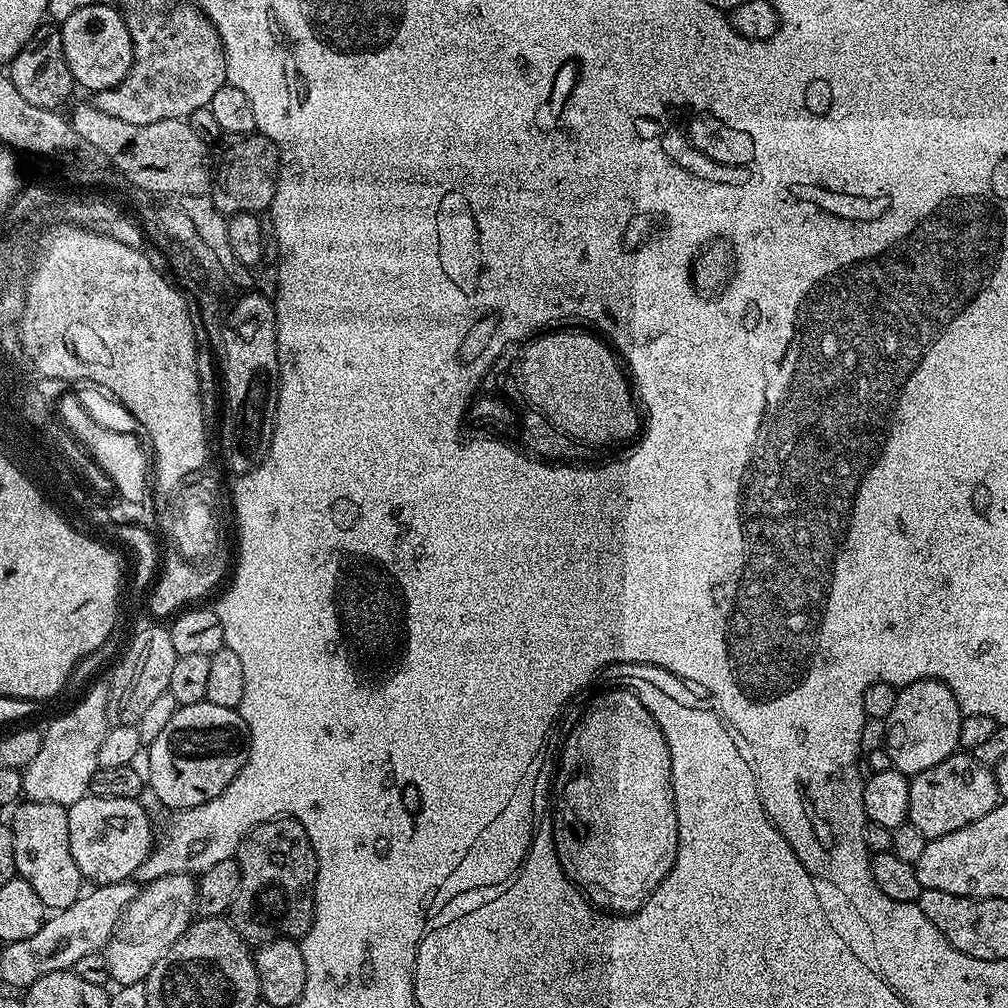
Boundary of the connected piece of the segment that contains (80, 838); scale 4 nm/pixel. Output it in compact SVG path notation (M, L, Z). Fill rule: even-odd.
M83 796L78 802L67 805L68 829L70 830L70 854L78 866L85 881L93 880L93 885L120 884L123 880L132 880L138 866L148 857L154 847L153 817L147 812L139 799L102 798L101 796Z

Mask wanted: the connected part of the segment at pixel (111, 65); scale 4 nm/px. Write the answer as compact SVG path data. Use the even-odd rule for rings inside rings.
M104 2L82 6L65 18L58 29L70 74L79 87L81 84L89 94L95 94L118 86L118 82L126 78L134 58L134 46L119 7L111 8Z

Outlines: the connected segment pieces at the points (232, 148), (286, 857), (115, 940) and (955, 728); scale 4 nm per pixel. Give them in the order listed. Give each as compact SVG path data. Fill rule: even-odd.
M249 132L246 136L225 135L219 141L220 176L218 172L218 188L224 192L211 193L214 206L226 217L238 215L240 212L259 214L271 209L276 178L280 174L280 160L276 157L274 142L270 142L259 132Z
M281 816L278 820L271 820L265 824L259 824L254 830L250 830L250 834L244 837L240 842L240 848L236 851L234 857L240 866L240 881L238 882L238 894L234 898L230 909L230 923L245 941L253 942L257 945L267 944L270 940L279 940L281 938L302 938L310 930L312 925L312 912L316 909L316 855L314 854L314 846L310 842L310 838L306 834L306 830L293 820L290 816Z
M175 872L143 885L136 897L128 903L115 932L108 940L108 974L117 985L143 984L150 970L182 938L194 920L196 906L196 880L187 872Z
M919 680L903 685L896 693L894 710L890 710L883 725L882 746L890 754L893 768L911 778L957 755L961 719L962 713L954 694L941 680Z

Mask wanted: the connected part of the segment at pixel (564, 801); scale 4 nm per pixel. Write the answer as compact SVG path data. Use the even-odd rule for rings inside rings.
M631 690L624 692L604 692L600 700L590 707L584 717L572 728L572 733L564 740L564 749L560 752L560 769L556 772L556 809L550 813L552 821L552 841L556 847L556 857L562 866L562 870L568 875L568 879L596 905L597 908L613 914L633 913L638 911L643 904L654 894L657 886L664 881L666 874L674 866L674 858L678 854L678 818L676 817L676 803L674 802L674 790L672 789L672 759L670 758L670 746L666 746L666 738L658 726L658 722L642 706L642 702ZM612 880L616 880L616 888L624 892L624 900L616 897L612 889Z

